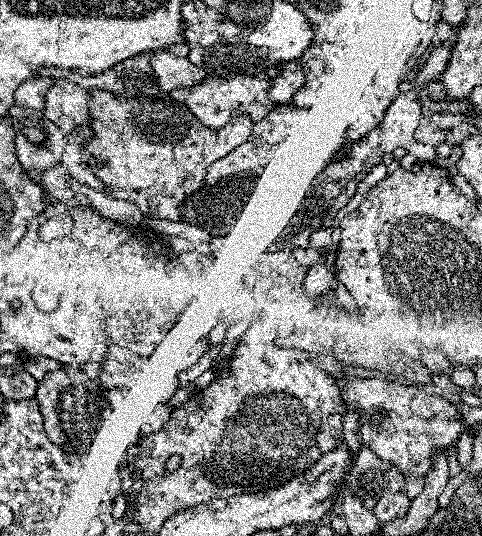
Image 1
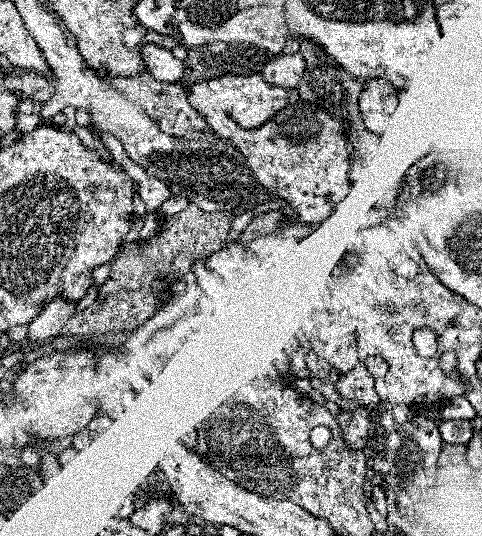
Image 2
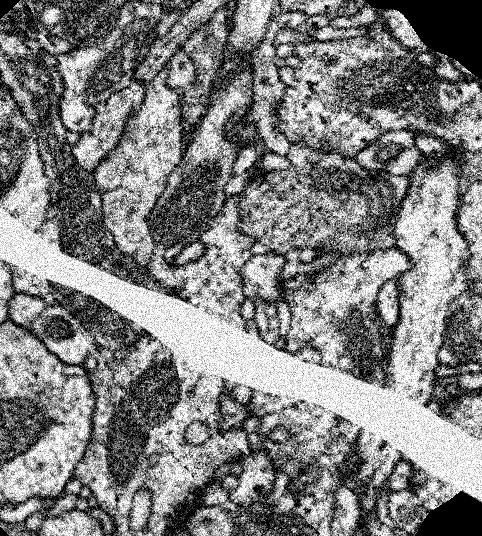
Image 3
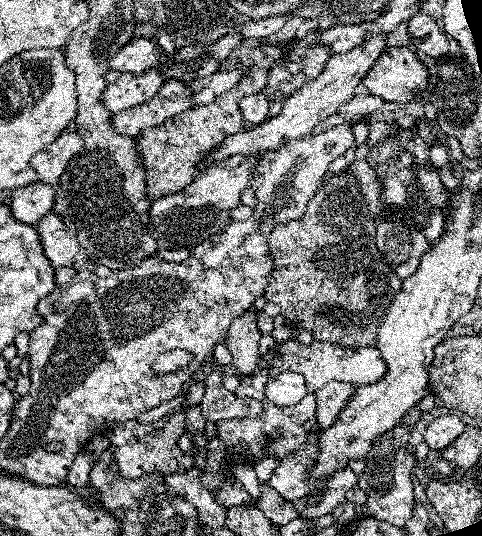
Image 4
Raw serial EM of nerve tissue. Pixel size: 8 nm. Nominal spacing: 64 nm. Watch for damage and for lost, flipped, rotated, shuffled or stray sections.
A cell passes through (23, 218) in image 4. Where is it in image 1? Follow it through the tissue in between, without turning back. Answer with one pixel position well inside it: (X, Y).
(32, 93)

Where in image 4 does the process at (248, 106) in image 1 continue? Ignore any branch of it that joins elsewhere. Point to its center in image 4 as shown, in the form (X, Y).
(175, 97)

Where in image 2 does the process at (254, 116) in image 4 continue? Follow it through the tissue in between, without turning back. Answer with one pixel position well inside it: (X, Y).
(163, 67)

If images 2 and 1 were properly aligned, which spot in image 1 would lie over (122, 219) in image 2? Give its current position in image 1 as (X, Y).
(349, 263)

